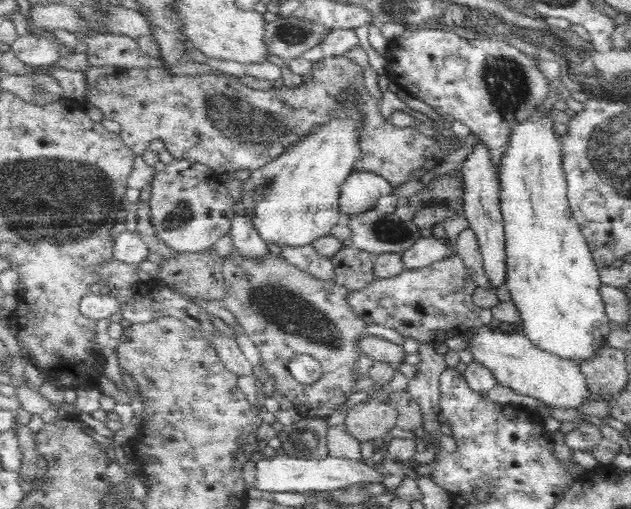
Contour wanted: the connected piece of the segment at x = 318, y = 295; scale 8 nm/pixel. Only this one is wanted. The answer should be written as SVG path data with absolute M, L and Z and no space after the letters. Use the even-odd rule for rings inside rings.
M237 251L224 260L224 279L227 282L226 294L220 300L222 307L229 310L231 316L244 328L259 349L260 364L271 376L276 390L292 402L292 407L305 419L321 419L327 421L335 412L341 412L349 398L355 394L355 386L359 376L357 362L361 358L360 342L367 337L367 323L349 305L348 288L310 277L303 270L289 264L285 258L269 255L263 262L247 261ZM293 354L310 354L321 361L325 376L316 385L303 386L291 378L287 370L287 362Z

